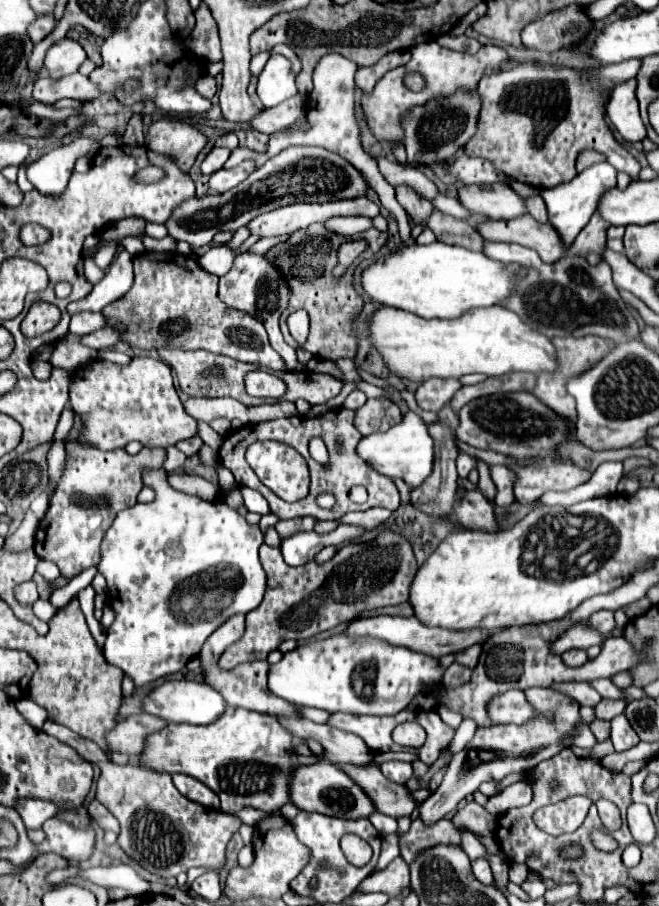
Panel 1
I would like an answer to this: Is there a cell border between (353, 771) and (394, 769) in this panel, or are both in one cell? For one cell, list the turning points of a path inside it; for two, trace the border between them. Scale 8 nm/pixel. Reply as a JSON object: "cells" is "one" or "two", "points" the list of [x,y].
{"cells":"two","points":[[379,765],[381,772],[389,780],[391,780],[391,782],[405,785]]}

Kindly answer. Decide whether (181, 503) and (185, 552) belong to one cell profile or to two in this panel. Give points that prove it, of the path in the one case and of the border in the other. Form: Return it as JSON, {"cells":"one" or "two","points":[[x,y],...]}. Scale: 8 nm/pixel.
{"cells":"one","points":[[191,517]]}

